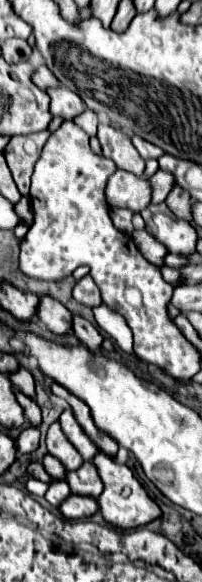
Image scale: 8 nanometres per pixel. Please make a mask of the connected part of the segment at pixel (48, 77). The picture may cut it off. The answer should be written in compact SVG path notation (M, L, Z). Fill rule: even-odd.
M39 65L35 69L37 77L33 77L33 83L39 87L39 89L45 89L45 87L57 87L57 79L53 77L53 73L45 67L45 65Z

